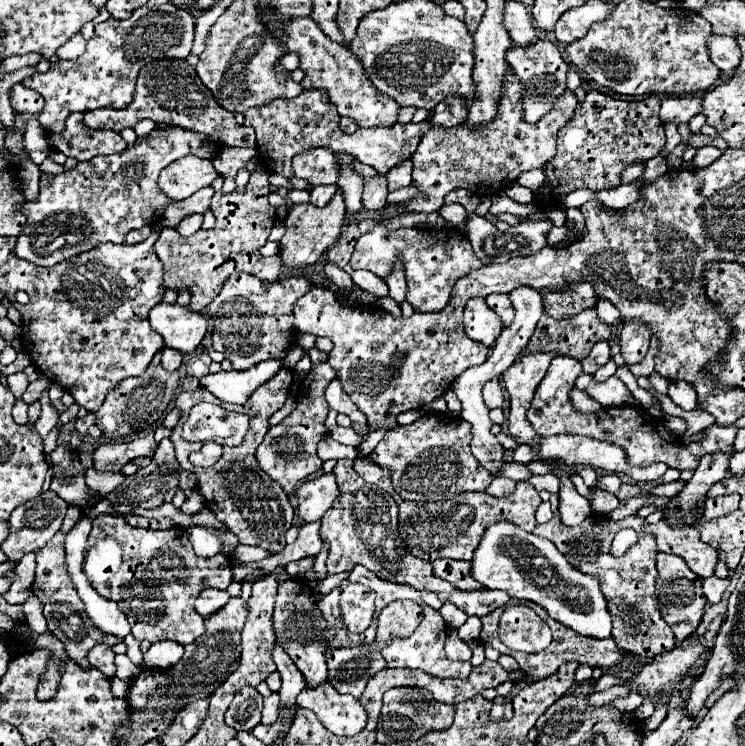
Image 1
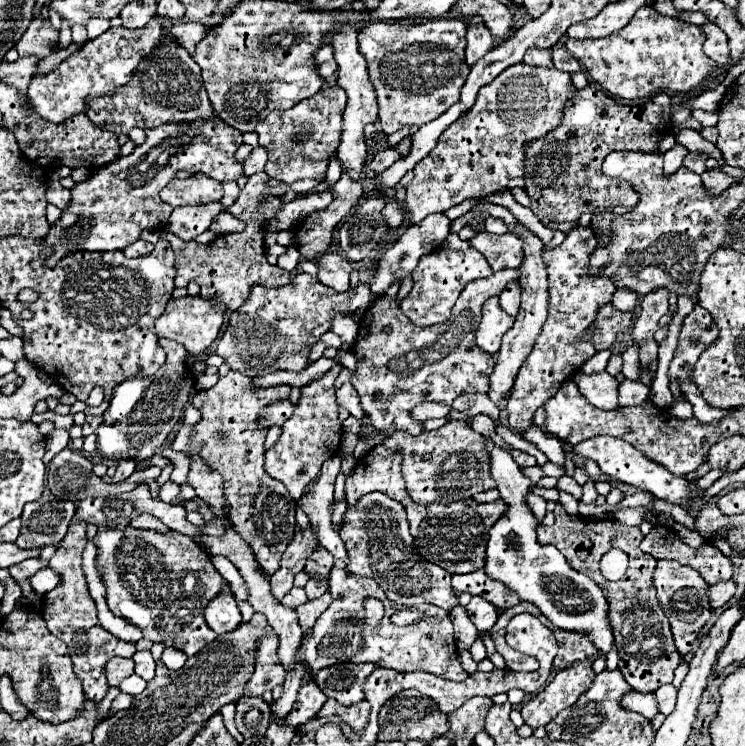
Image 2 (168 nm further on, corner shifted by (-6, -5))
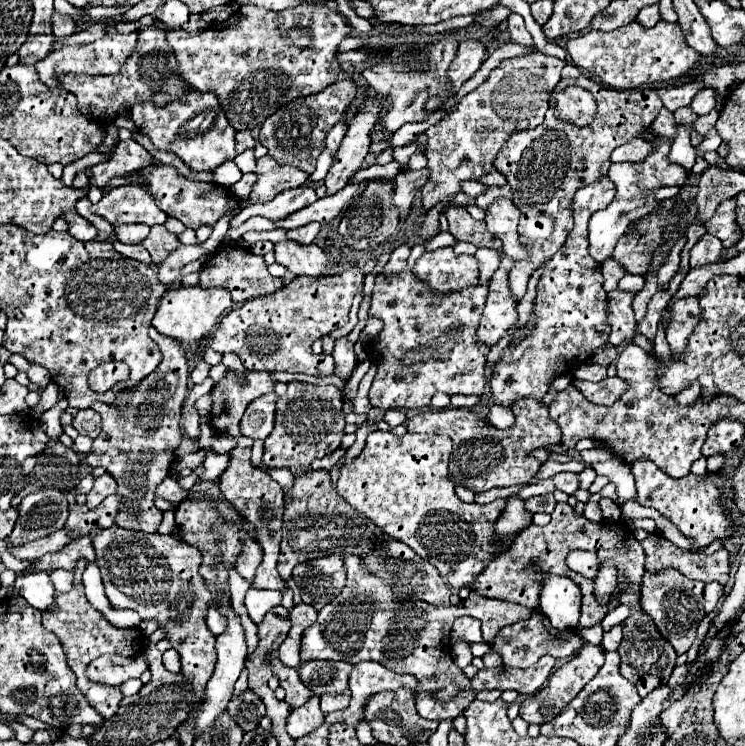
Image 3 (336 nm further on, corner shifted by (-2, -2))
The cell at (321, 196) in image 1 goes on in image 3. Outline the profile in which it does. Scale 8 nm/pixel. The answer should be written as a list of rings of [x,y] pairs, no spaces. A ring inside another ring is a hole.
[[[299,186],[299,188],[291,188],[285,192],[279,192],[273,200],[265,202],[265,204],[255,204],[255,206],[247,206],[243,208],[229,224],[229,228],[237,228],[239,224],[243,224],[249,216],[265,216],[273,222],[279,222],[283,218],[287,218],[289,214],[317,202],[319,196],[315,194],[313,188],[309,186]]]

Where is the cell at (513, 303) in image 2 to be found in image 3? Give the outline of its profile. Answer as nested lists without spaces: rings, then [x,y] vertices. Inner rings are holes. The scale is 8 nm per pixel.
[[[577,78],[577,80],[561,80],[557,84],[557,88],[553,90],[553,94],[559,94],[563,88],[567,86],[581,86],[585,90],[591,90],[595,94],[597,100],[597,118],[589,124],[589,126],[573,126],[571,122],[559,120],[555,116],[555,96],[551,100],[551,106],[547,110],[547,116],[543,120],[543,124],[539,124],[533,130],[523,130],[523,132],[515,132],[511,134],[511,138],[505,142],[505,146],[499,150],[497,158],[495,158],[495,168],[507,178],[507,184],[513,188],[513,204],[521,210],[521,222],[519,222],[519,234],[523,234],[523,242],[531,246],[531,260],[529,262],[515,262],[511,272],[509,272],[509,288],[513,298],[519,302],[525,292],[527,292],[527,282],[533,274],[533,270],[549,260],[559,246],[565,242],[567,234],[573,230],[573,210],[571,210],[571,200],[575,196],[575,192],[583,186],[589,186],[593,182],[599,182],[607,176],[609,170],[609,156],[611,152],[641,136],[643,132],[647,132],[653,124],[653,120],[657,118],[659,110],[663,108],[663,102],[657,94],[657,90],[653,88],[639,88],[639,90],[631,90],[631,92],[619,92],[619,90],[607,90],[601,86],[593,86],[593,82],[589,82],[587,78]]]

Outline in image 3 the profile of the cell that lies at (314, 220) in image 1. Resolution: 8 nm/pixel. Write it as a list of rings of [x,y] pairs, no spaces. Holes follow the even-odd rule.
[[[367,98],[367,106],[363,106],[363,114],[359,114],[359,118],[355,118],[355,124],[349,126],[335,154],[333,166],[325,178],[327,194],[337,194],[343,186],[349,184],[353,174],[361,168],[363,158],[367,156],[369,144],[371,144],[369,134],[379,120],[379,110],[381,110],[381,104]]]

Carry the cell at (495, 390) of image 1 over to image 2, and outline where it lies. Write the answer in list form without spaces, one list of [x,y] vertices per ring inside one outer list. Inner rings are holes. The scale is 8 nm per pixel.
[[[521,223],[515,227],[513,231],[517,237],[523,237],[523,261],[519,265],[519,271],[521,271],[521,277],[519,277],[519,283],[521,283],[521,309],[517,313],[517,319],[515,319],[515,325],[503,335],[503,341],[501,341],[501,349],[497,353],[497,365],[495,365],[495,371],[491,375],[491,389],[489,389],[489,397],[493,403],[501,403],[507,393],[511,391],[513,387],[513,381],[517,377],[517,371],[519,367],[523,365],[523,361],[527,359],[527,355],[531,353],[535,341],[537,341],[537,335],[543,327],[543,323],[547,321],[547,307],[549,307],[549,293],[547,293],[547,271],[545,271],[545,263],[541,259],[541,253],[543,253],[543,241],[531,233],[527,227],[523,227]]]

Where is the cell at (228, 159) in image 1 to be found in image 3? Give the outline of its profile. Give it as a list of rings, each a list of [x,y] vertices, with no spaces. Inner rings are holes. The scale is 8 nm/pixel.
[[[251,130],[237,132],[235,140],[237,140],[237,152],[243,152],[243,150],[247,150],[247,148],[253,148],[253,146],[255,146],[255,140],[253,140],[253,136],[251,136]]]

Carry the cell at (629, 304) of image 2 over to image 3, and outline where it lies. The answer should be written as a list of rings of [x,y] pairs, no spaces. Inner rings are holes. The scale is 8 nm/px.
[[[627,274],[619,280],[619,288],[623,292],[631,292],[631,294],[637,294],[645,284],[645,276],[633,276],[633,274]]]

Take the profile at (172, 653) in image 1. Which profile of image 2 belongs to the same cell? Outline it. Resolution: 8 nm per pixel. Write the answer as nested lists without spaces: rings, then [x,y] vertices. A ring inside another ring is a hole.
[[[165,647],[161,659],[169,669],[181,669],[185,665],[185,661],[187,661],[187,655],[183,655],[181,651],[177,651],[173,647]]]

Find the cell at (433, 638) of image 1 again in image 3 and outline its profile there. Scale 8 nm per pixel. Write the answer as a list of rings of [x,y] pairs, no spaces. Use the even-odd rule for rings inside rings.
[[[343,554],[343,566],[347,572],[347,586],[333,602],[329,602],[325,608],[319,610],[319,618],[315,620],[315,624],[311,624],[303,632],[301,662],[297,668],[301,668],[305,662],[311,662],[313,658],[343,660],[351,664],[363,660],[375,660],[399,674],[415,674],[423,682],[421,698],[415,698],[417,712],[427,720],[437,720],[437,722],[453,720],[475,698],[471,690],[463,690],[463,694],[447,702],[447,706],[439,706],[439,702],[431,698],[431,690],[439,690],[443,686],[449,686],[451,682],[457,686],[471,688],[469,678],[463,676],[463,670],[455,664],[451,656],[449,634],[453,620],[465,614],[475,616],[481,622],[484,642],[491,645],[497,630],[501,630],[511,622],[525,620],[531,614],[531,610],[527,610],[525,606],[507,600],[485,598],[473,592],[461,604],[449,608],[433,606],[423,600],[399,602],[395,596],[391,596],[391,588],[385,582],[379,582],[379,578],[365,574],[357,556]]]

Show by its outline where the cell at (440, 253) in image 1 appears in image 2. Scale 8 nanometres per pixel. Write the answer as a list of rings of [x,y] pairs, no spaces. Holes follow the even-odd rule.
[[[439,249],[429,255],[423,255],[419,265],[413,271],[413,289],[401,301],[401,311],[419,327],[429,327],[443,323],[451,315],[451,307],[455,305],[463,287],[475,279],[489,277],[493,271],[487,265],[485,257],[477,249]]]

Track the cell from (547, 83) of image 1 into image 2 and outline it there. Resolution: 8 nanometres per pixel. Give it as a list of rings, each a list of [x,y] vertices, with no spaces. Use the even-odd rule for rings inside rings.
[[[529,49],[523,57],[523,63],[527,65],[541,65],[541,67],[553,67],[551,65],[551,51],[549,49]]]

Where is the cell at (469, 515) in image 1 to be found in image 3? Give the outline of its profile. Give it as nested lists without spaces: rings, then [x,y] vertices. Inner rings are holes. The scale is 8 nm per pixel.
[[[373,432],[367,436],[363,452],[347,466],[341,468],[337,492],[349,504],[355,506],[365,518],[383,528],[391,538],[405,542],[413,548],[423,560],[433,564],[445,582],[453,588],[469,588],[475,580],[475,574],[491,562],[499,552],[493,544],[495,522],[503,504],[497,500],[489,504],[465,504],[457,498],[453,482],[447,476],[447,464],[451,454],[451,440],[447,436],[429,436],[429,434],[403,434],[393,436],[391,432]]]

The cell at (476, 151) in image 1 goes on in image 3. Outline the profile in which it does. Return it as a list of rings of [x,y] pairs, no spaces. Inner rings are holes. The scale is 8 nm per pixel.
[[[531,52],[503,60],[489,78],[473,92],[461,98],[457,108],[427,130],[427,184],[421,188],[423,208],[431,210],[437,202],[445,202],[461,192],[461,182],[479,180],[495,172],[495,156],[507,138],[517,130],[535,128],[545,120],[549,98],[559,78],[555,74],[565,66],[563,60]]]

